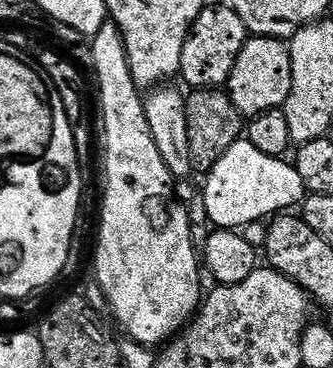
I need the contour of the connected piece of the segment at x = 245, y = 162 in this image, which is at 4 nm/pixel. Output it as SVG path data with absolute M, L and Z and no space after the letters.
M238 139L226 150L219 161L211 168L209 179L203 189L203 207L211 224L217 229L241 229L243 225L251 225L261 219L300 206L307 196L304 178L295 165L284 158L271 157L257 149L249 139Z

